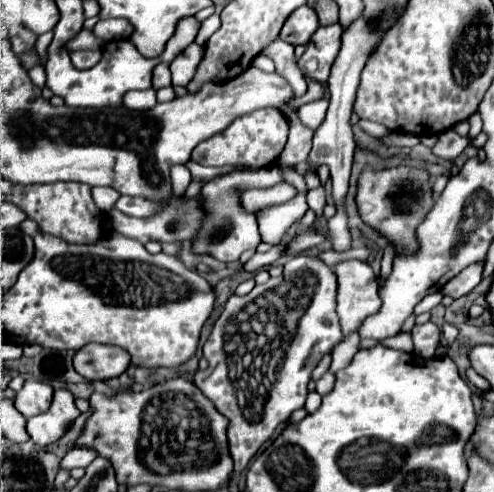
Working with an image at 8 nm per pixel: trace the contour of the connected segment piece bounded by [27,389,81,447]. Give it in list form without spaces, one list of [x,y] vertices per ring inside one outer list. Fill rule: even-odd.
[[[55,389],[49,411],[27,419],[27,433],[35,445],[51,445],[59,441],[69,425],[81,415],[75,407],[75,399],[67,389]]]

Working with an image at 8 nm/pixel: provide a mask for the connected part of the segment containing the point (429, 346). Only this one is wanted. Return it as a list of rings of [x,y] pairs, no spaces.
[[[427,321],[423,325],[413,327],[413,343],[415,343],[415,353],[423,359],[429,359],[435,355],[441,331],[433,321]]]

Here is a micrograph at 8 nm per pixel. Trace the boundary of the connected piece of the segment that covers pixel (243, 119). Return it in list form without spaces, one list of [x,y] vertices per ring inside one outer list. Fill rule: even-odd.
[[[257,109],[253,113],[241,115],[237,117],[225,131],[205,139],[203,143],[199,143],[193,153],[191,159],[201,163],[201,165],[211,165],[211,167],[223,167],[223,165],[243,165],[245,169],[263,169],[267,165],[277,163],[279,153],[285,149],[287,143],[287,133],[289,133],[289,121],[287,117],[277,111],[277,109]]]

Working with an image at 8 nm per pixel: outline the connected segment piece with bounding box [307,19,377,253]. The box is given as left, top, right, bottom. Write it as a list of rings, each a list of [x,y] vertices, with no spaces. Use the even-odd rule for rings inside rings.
[[[357,19],[357,21],[349,23],[349,27],[343,31],[341,51],[339,51],[339,55],[337,55],[337,59],[331,67],[331,75],[329,75],[329,81],[327,81],[329,93],[331,93],[331,103],[329,103],[325,121],[315,131],[313,149],[311,149],[309,159],[307,159],[311,169],[315,169],[323,163],[329,165],[329,169],[331,169],[331,197],[333,197],[333,203],[335,203],[335,215],[329,219],[329,241],[331,241],[333,251],[337,251],[337,253],[345,253],[345,251],[351,249],[351,233],[349,233],[349,225],[347,225],[345,195],[347,195],[347,187],[349,187],[349,173],[351,173],[351,165],[353,165],[355,141],[353,141],[349,117],[351,117],[351,111],[353,111],[353,101],[355,101],[355,91],[357,91],[357,85],[359,85],[361,69],[365,67],[367,55],[373,51],[375,45],[377,45],[377,35],[365,19]]]

